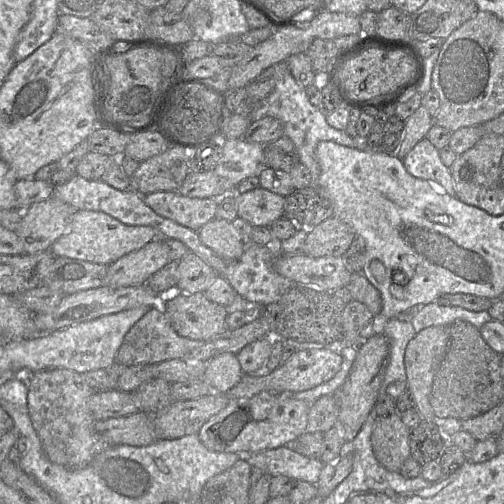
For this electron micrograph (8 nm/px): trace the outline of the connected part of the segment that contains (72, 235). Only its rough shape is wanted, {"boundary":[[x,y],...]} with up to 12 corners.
{"boundary":[[78,210],[55,257],[110,265],[159,236]]}

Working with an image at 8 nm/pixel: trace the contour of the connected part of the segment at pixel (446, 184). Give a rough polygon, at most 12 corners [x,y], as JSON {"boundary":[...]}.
{"boundary":[[427,138],[402,161],[414,177],[456,196],[450,167]]}

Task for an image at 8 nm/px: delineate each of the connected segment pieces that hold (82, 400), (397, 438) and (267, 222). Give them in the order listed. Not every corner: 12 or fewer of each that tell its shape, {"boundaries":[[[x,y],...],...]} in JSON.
{"boundaries":[[[67,369],[30,373],[29,416],[51,462],[81,469],[111,447]],[[398,413],[376,417],[376,460],[399,473],[410,458],[410,430]],[[262,187],[236,193],[237,216],[269,227],[285,197]]]}

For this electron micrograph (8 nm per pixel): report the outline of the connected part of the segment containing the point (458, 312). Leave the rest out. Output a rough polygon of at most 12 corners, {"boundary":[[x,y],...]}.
{"boundary":[[437,302],[410,311],[416,333],[457,320],[479,329],[492,320],[475,312]]}

